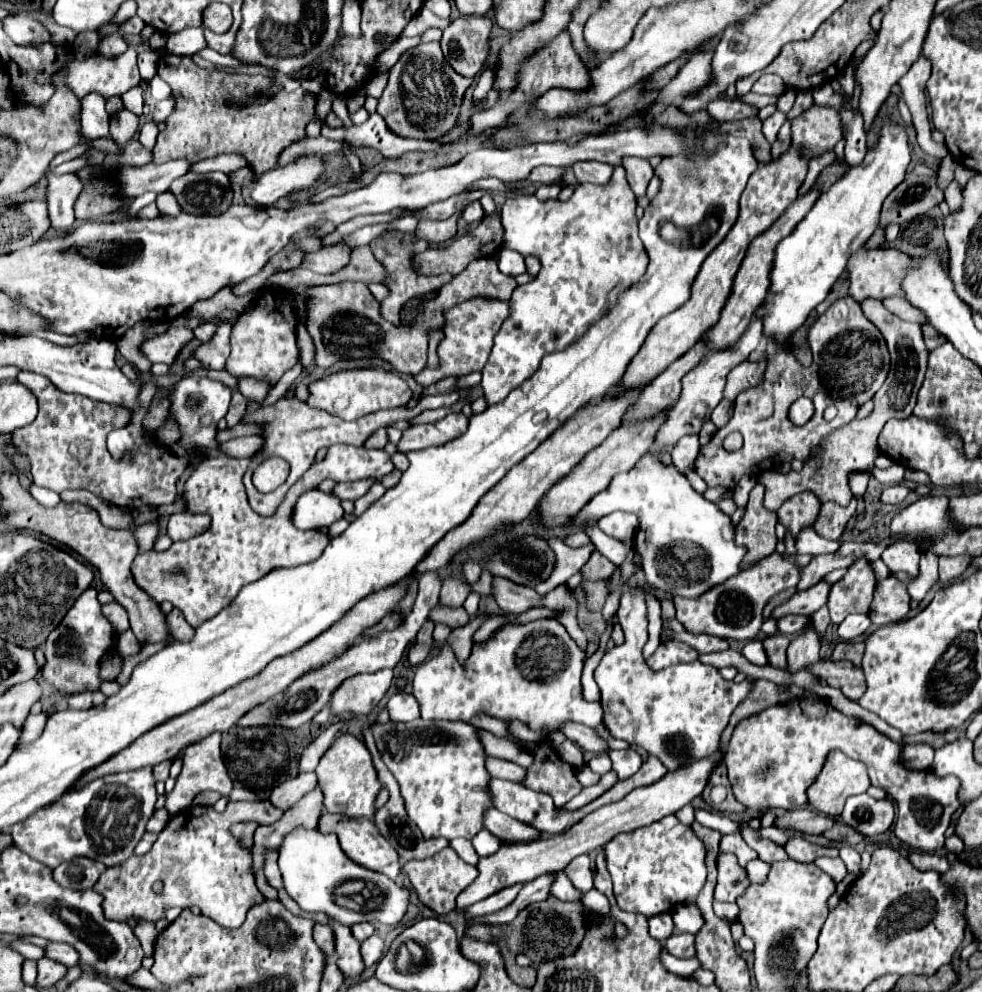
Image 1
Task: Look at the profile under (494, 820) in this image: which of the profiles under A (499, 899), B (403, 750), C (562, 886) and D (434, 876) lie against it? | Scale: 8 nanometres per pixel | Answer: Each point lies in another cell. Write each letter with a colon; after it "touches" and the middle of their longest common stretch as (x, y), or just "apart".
A: apart
B: touches (485, 815)
C: apart
D: apart

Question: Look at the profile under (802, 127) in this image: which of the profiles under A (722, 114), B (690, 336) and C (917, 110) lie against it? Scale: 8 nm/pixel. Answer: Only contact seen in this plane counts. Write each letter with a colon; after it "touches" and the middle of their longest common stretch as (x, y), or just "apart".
A: apart
B: touches (800, 152)
C: apart

